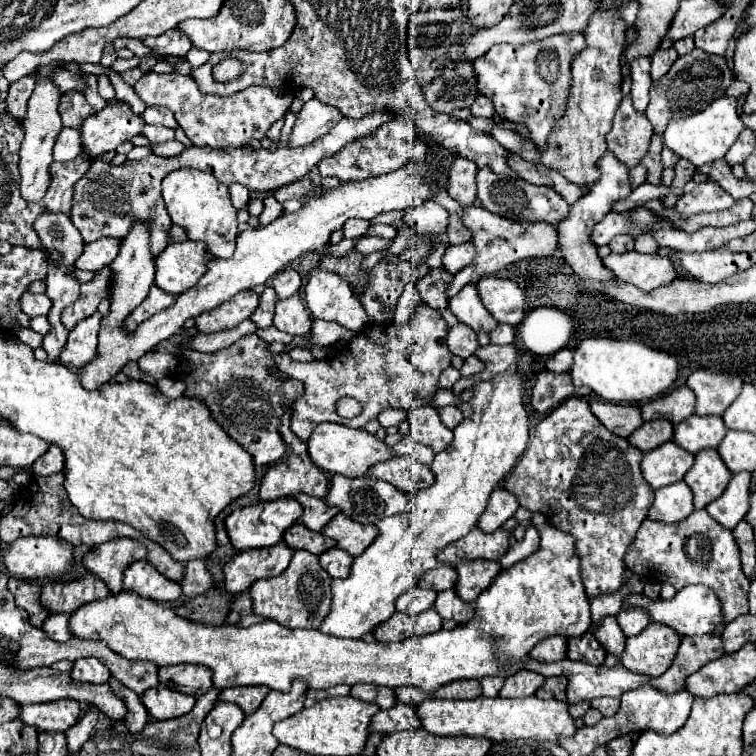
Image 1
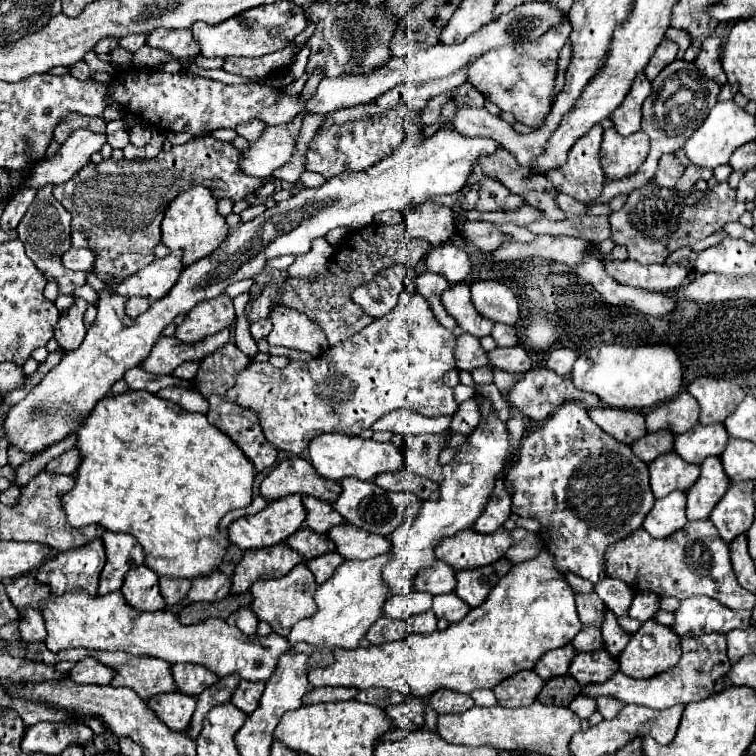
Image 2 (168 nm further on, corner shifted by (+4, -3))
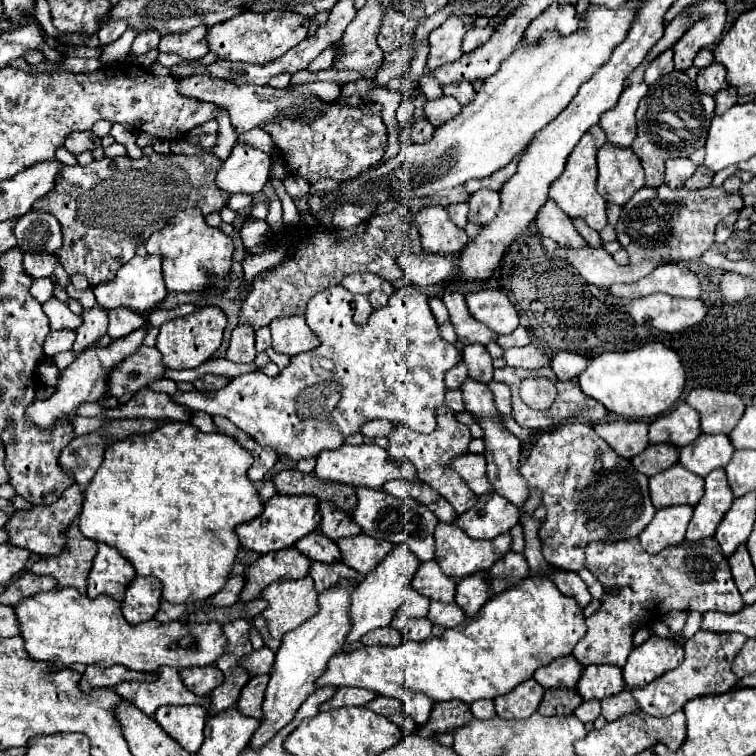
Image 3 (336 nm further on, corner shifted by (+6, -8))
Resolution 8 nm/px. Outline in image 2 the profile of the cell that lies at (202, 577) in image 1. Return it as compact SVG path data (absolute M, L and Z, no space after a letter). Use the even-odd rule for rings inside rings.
M214 571L208 577L198 577L192 581L192 589L188 593L190 601L222 601L230 593L230 577Z

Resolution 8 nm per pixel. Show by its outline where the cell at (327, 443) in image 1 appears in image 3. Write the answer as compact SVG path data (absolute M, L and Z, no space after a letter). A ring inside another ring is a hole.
M360 444L360 446L340 446L336 450L324 450L316 458L316 468L314 474L324 480L324 482L342 482L342 484L352 484L352 486L368 486L368 488L382 488L384 482L404 478L404 480L414 480L416 478L416 468L410 462L404 460L394 460L388 456L384 448L378 444Z

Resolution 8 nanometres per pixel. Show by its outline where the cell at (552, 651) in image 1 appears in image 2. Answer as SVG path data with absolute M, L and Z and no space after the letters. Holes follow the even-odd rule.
M566 645L566 647L560 647L560 649L554 649L554 651L548 651L540 663L534 667L534 671L544 679L552 679L552 677L560 677L560 675L566 675L568 673L568 667L574 659L576 651L572 645Z

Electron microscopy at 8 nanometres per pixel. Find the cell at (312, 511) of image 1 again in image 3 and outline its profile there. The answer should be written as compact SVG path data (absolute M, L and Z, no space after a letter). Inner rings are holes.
M320 500L318 510L320 510L320 516L322 516L318 528L330 540L338 540L342 536L356 536L356 534L360 534L360 526L352 522L348 512L336 510L332 504L328 504L324 500Z

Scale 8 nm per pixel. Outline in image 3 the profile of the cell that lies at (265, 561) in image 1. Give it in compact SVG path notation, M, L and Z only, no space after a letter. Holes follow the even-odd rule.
M286 548L278 552L268 552L260 556L252 566L246 568L244 588L240 600L254 600L260 596L262 588L278 580L298 580L308 574L310 560L296 548Z

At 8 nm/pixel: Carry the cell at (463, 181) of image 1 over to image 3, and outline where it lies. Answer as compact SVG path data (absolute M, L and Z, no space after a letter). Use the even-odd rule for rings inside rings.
M462 202L462 204L452 204L452 206L448 206L446 208L448 210L448 214L450 214L450 218L452 218L452 222L456 224L456 226L460 226L460 228L464 228L466 224L468 224L468 202Z

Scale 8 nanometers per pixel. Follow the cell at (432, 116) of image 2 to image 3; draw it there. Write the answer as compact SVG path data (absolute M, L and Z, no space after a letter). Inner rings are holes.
M420 120L420 122L416 122L416 124L412 126L412 140L422 144L422 142L426 142L426 140L430 138L432 130L434 130L434 126L432 126L430 122L426 122L426 120Z

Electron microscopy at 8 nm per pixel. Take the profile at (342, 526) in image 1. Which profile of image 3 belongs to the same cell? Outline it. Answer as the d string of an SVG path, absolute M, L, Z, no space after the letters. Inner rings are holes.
M368 534L338 538L336 544L342 552L342 562L360 574L368 574L372 568L376 568L386 558L386 554L394 548L394 544L372 538Z

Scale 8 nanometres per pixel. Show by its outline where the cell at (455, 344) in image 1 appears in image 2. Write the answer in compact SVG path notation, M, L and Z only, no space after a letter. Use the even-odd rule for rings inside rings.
M462 333L458 337L456 343L456 367L460 371L474 371L478 367L486 367L488 365L488 353L482 349L480 339L470 335L470 333Z

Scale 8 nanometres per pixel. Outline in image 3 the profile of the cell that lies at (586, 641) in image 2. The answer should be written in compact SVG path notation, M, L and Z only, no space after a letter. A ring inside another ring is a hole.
M638 538L590 544L586 548L586 568L604 588L616 586L618 594L604 596L600 610L586 618L588 632L572 652L582 666L614 664L622 668L632 650L634 630L670 610L740 612L744 608L744 600L732 580L730 566L714 538L704 538L698 542L684 540L664 548L658 554L648 554Z

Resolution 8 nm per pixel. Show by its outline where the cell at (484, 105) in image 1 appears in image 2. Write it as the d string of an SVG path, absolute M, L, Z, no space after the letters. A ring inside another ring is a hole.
M464 83L464 85L456 87L450 95L458 103L470 103L474 107L484 107L484 95L472 83Z

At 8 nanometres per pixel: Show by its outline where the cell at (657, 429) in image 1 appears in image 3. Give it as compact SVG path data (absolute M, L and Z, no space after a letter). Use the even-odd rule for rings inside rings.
M668 442L648 444L648 448L640 456L632 458L634 468L646 476L654 476L676 462L678 462L678 448Z

